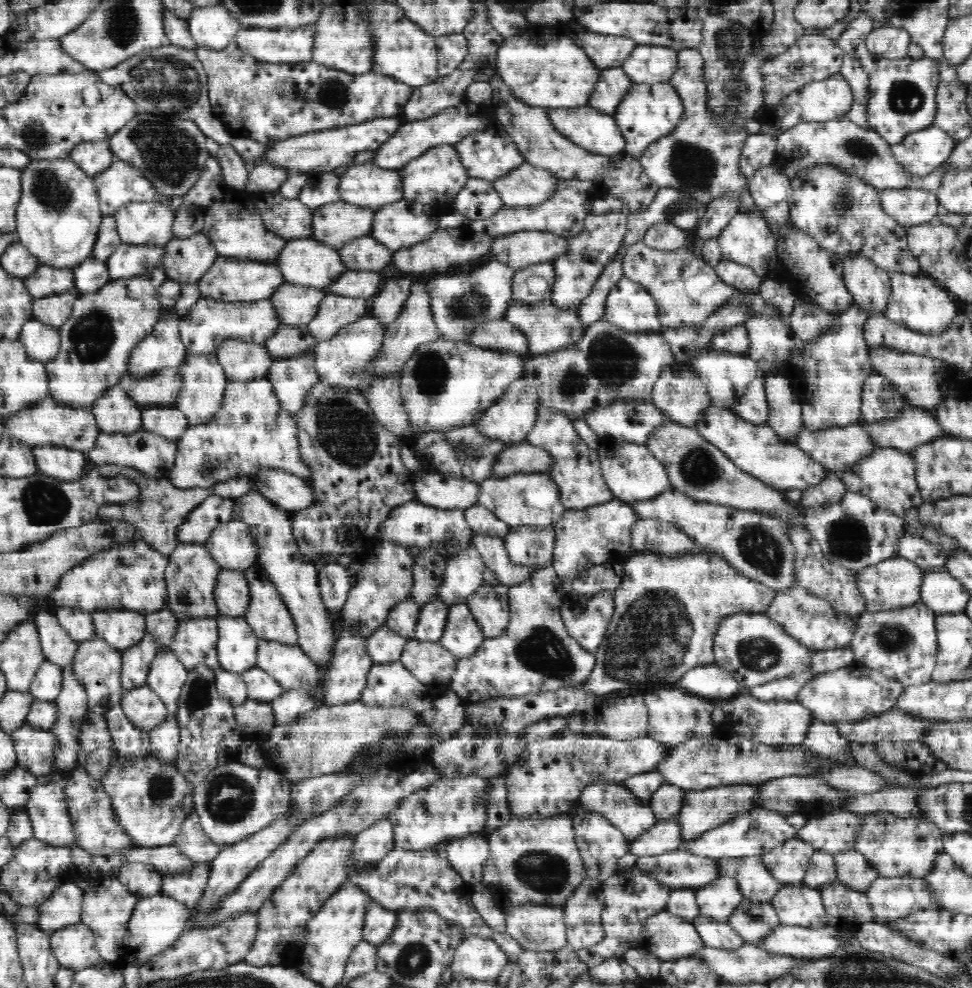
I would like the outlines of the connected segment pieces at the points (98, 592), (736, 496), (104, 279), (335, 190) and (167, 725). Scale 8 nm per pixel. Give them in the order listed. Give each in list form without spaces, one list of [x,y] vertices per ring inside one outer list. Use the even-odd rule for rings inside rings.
[[[139,538],[135,542],[118,544],[86,558],[61,576],[49,597],[56,607],[85,611],[116,608],[143,614],[154,612],[166,606],[165,572],[168,563],[169,555],[158,552]]]
[[[666,420],[648,436],[644,444],[666,467],[673,490],[683,492],[698,501],[740,510],[775,512],[787,523],[805,525],[802,508],[799,504],[786,499],[784,490],[766,485],[762,480],[742,471],[722,450],[715,447],[708,439],[704,439],[694,426]]]
[[[83,259],[83,262],[72,270],[75,289],[80,294],[96,292],[111,282],[107,264],[98,259]]]
[[[339,171],[309,175],[307,184],[302,188],[302,192],[299,192],[297,199],[311,209],[340,201],[340,177],[341,173]]]
[[[171,716],[148,734],[151,757],[168,765],[175,765],[180,740],[177,721]]]

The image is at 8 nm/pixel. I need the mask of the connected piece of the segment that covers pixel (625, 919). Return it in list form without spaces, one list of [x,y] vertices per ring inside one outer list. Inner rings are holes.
[[[636,866],[608,877],[602,882],[602,887],[605,905],[601,920],[605,937],[598,944],[577,951],[578,959],[584,961],[588,968],[612,957],[622,958],[628,946],[635,945],[641,937],[644,921],[656,912],[665,910],[671,891],[669,886],[658,882],[654,877],[644,875]]]

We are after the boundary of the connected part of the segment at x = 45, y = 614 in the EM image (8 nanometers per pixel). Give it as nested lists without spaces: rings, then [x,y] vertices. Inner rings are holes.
[[[37,610],[34,619],[45,660],[60,667],[71,664],[80,642],[72,639],[62,628],[54,612]]]

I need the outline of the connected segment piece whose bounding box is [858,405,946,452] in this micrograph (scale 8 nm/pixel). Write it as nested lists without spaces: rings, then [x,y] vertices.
[[[906,405],[898,417],[888,422],[858,423],[868,431],[876,448],[897,448],[912,452],[917,446],[946,436],[930,410]]]

